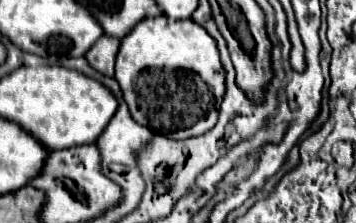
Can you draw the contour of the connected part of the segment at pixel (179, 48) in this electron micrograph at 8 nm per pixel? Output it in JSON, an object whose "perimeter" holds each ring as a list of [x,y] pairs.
{"perimeter":[[[167,16],[141,20],[123,40],[117,54],[115,78],[121,84],[129,112],[141,126],[153,134],[175,140],[195,138],[209,132],[219,118],[219,104],[225,96],[225,70],[219,58],[219,48],[213,36],[193,20],[171,20]]]}

